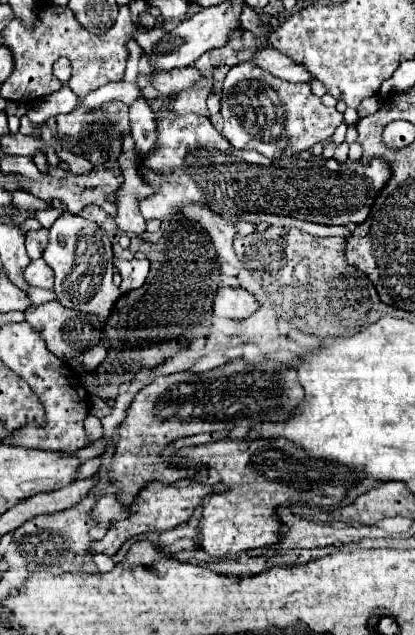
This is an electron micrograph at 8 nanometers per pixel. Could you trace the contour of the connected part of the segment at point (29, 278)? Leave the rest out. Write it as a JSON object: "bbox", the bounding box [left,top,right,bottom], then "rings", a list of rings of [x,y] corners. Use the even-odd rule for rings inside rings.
{"bbox":[24,258,54,288],"rings":[[[40,258],[30,262],[30,266],[24,272],[24,278],[30,286],[40,286],[40,288],[52,288],[54,284],[54,272],[52,268]]]}

